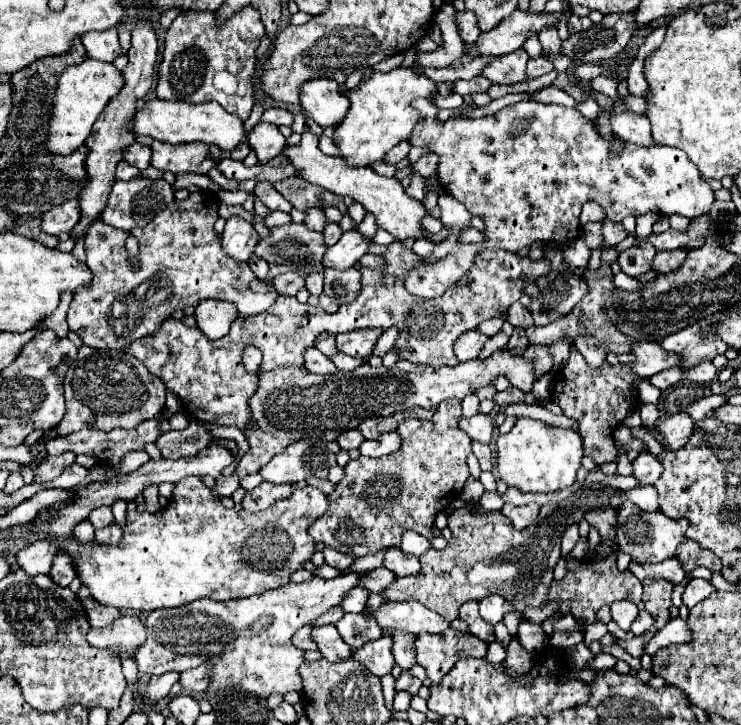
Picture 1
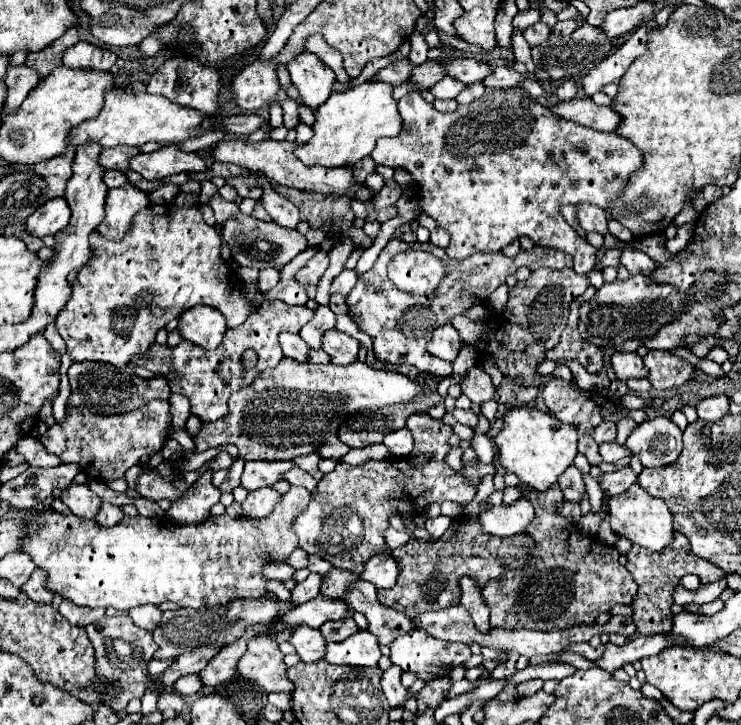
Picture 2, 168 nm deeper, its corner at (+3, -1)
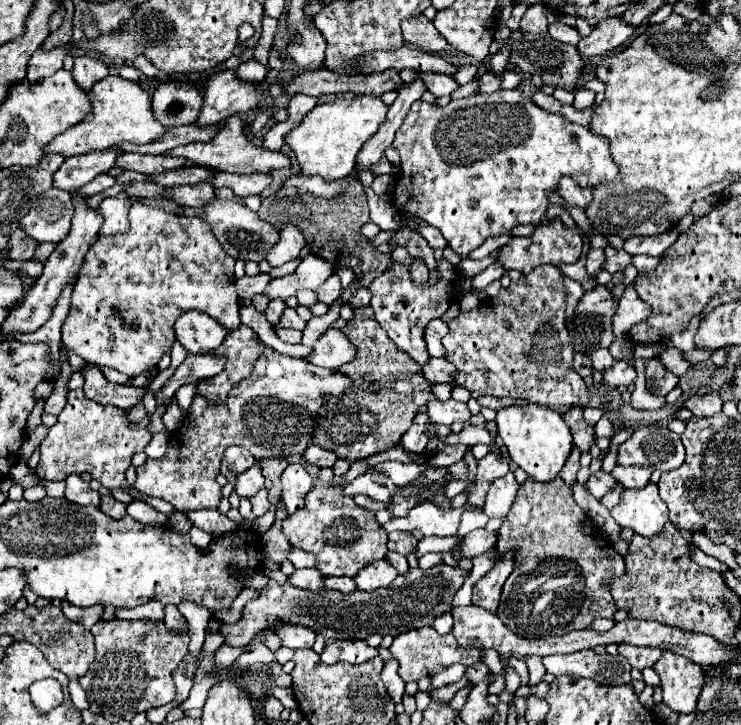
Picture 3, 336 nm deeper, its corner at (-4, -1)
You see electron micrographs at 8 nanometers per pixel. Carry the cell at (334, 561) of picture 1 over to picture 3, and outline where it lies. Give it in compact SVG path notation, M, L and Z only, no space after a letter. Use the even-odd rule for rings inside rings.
M292 548L286 558L288 558L296 568L314 568L314 564L316 564L314 554L304 552L304 550L300 550L300 548Z

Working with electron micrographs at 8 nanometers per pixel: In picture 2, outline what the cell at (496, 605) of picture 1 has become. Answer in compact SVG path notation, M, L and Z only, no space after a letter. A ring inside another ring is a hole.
M525 484L523 488L535 506L535 520L525 530L537 542L535 558L525 574L515 572L515 578L497 578L483 588L485 604L491 610L491 626L551 632L575 624L593 624L599 614L613 606L633 604L637 584L629 570L619 564L617 550L595 538L583 538L573 522L555 512L563 500L559 484L553 484L547 492L535 492Z

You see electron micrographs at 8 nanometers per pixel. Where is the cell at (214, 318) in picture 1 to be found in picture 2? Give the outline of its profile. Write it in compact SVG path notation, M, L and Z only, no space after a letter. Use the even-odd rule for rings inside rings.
M207 304L185 310L179 320L181 336L205 350L217 348L221 344L225 330L225 316L221 316L217 308L209 308Z

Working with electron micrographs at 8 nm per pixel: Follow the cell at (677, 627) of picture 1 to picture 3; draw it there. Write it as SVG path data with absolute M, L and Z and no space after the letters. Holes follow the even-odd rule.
M592 650L544 656L542 664L546 672L552 676L574 674L596 680L600 684L628 684L632 670L632 666L628 664L628 660L624 660L624 656L596 654Z

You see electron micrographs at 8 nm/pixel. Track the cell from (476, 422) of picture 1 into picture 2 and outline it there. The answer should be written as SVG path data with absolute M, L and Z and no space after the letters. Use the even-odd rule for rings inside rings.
M455 408L453 412L447 412L443 416L443 422L453 426L453 424L465 424L469 428L475 428L477 426L477 416L471 412L471 410L461 410L461 408Z

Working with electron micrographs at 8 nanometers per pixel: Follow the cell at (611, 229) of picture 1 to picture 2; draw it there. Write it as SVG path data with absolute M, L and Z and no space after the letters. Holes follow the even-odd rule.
M579 204L577 210L577 218L579 224L585 232L599 232L599 234L607 234L607 214L603 212L603 208L597 208L593 204Z

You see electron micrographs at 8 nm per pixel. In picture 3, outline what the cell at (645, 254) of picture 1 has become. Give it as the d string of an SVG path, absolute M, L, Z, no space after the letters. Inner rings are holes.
M590 250L586 254L586 270L588 270L588 274L600 272L602 264L604 264L604 252L602 250Z

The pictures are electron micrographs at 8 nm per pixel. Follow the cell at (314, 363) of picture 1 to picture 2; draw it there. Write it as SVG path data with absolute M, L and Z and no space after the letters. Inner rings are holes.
M281 332L279 334L279 344L281 344L281 348L283 348L283 354L287 356L287 358L291 358L291 360L295 360L295 362L303 362L303 364L307 364L309 362L309 348L307 348L307 344L301 340L301 336L297 336L297 334L289 334L289 332Z

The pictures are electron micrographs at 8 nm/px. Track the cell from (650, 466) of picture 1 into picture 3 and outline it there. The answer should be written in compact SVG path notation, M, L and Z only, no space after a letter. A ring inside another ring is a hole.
M598 470L598 472L592 472L592 474L590 474L590 478L588 478L588 482L586 482L586 490L588 490L594 498L600 500L606 492L612 490L614 484L616 484L616 480L614 480L612 474L606 474L606 472Z

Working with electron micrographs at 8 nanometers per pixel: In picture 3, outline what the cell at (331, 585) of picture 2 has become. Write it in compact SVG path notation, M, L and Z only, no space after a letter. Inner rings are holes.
M304 568L304 570L296 570L294 574L288 576L288 582L292 586L304 588L304 590L320 590L324 588L324 576L316 570L316 568Z

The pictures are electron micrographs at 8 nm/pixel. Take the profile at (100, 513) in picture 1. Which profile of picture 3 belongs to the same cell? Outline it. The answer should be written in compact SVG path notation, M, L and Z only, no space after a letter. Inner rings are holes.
M78 474L68 476L66 484L68 484L66 498L72 500L74 504L80 504L80 506L100 506L100 494L96 490L92 490Z

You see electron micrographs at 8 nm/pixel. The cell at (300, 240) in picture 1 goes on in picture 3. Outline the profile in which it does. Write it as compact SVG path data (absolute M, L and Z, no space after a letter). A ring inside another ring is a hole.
M216 198L212 204L208 204L208 208L202 208L202 210L204 210L202 218L212 228L212 234L216 236L216 240L222 244L222 248L230 256L234 256L238 260L254 260L254 262L266 260L268 250L280 238L276 228L272 228L270 224L262 222L252 210L248 210L244 204L240 204L236 200L218 200Z

